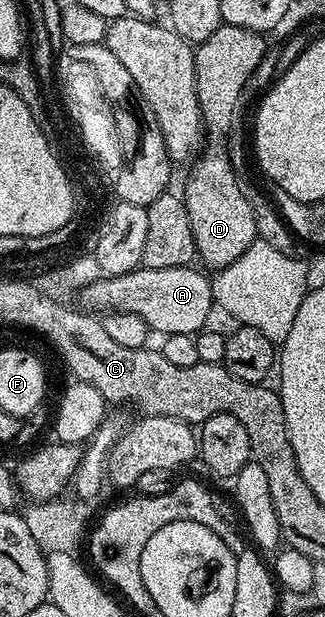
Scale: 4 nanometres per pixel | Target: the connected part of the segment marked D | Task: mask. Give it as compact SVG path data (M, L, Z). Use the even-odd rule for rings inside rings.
M222 22L211 38L196 45L193 53L197 67L197 97L208 136L207 143L192 161L193 169L189 172L183 199L187 206L187 218L191 218L191 234L195 234L199 260L206 264L206 269L227 267L259 238L251 202L247 202L245 188L237 181L237 172L225 153L225 140L221 135L232 126L241 91L248 86L253 71L265 56L265 40L266 37L260 32Z

